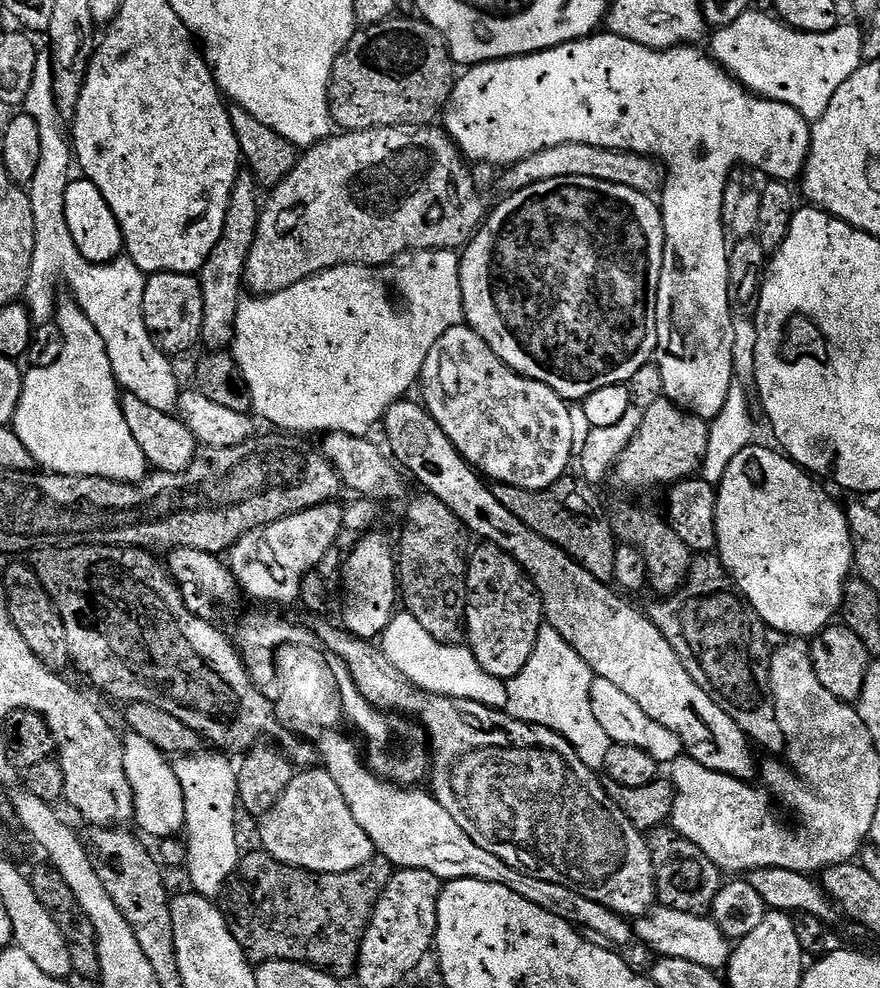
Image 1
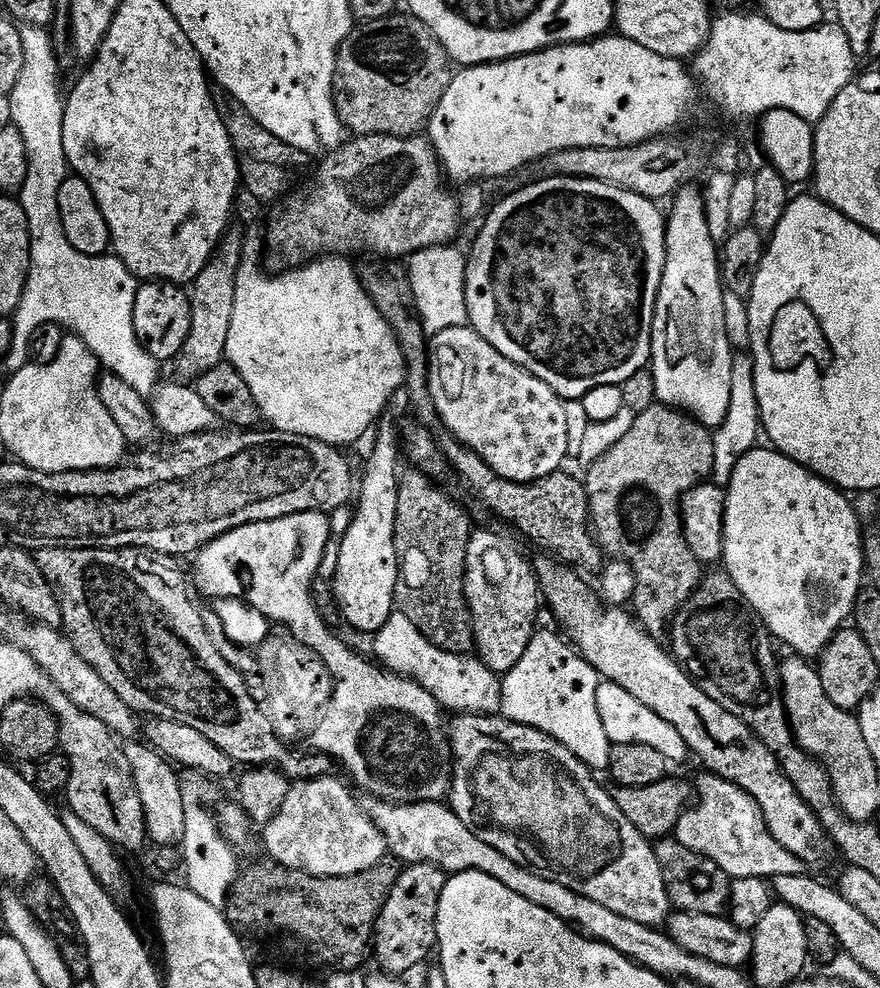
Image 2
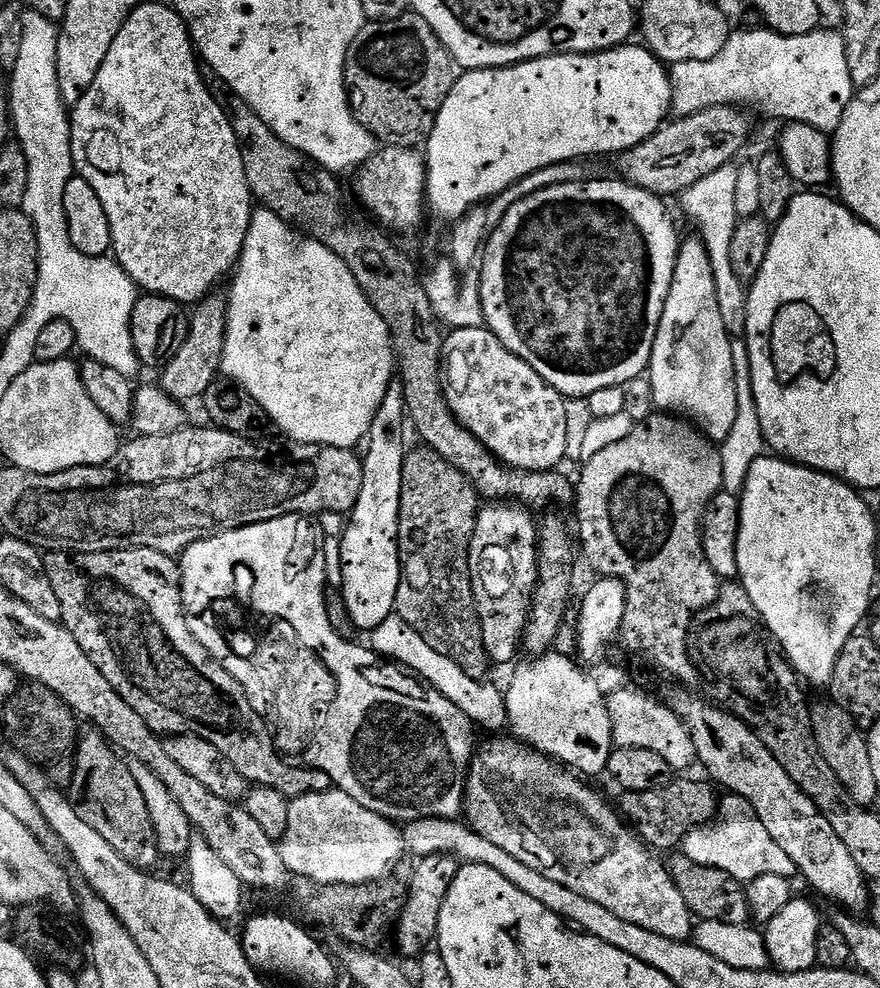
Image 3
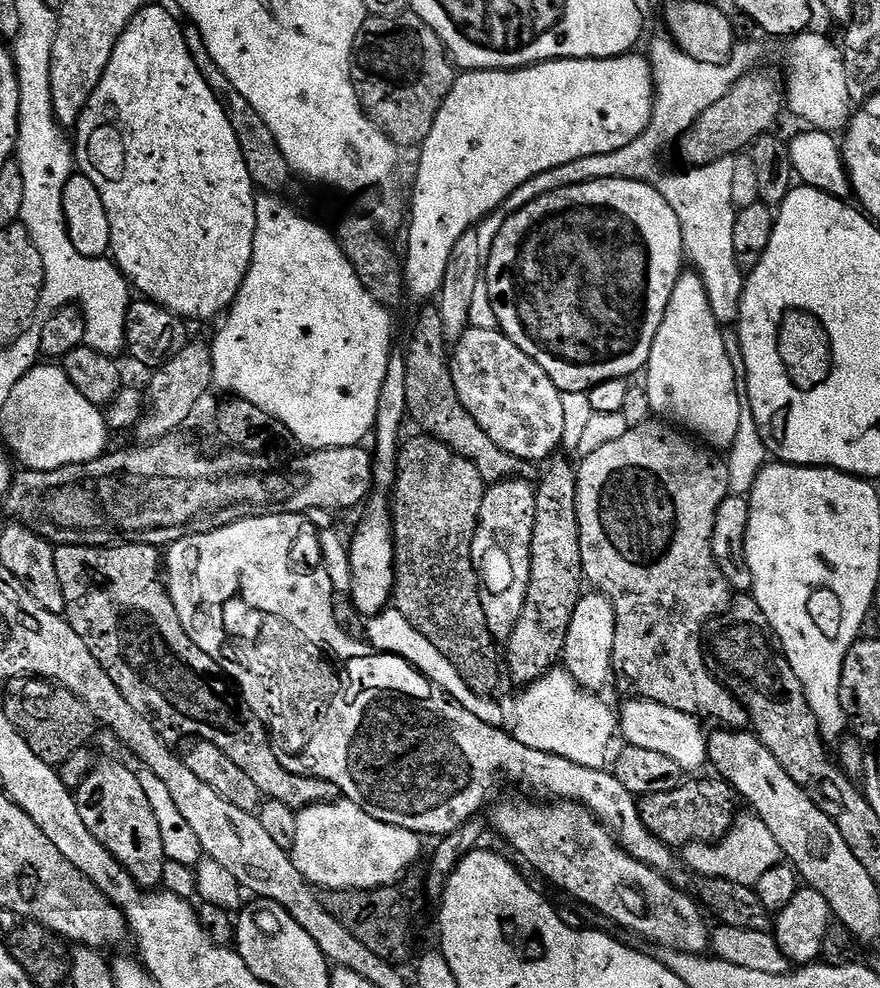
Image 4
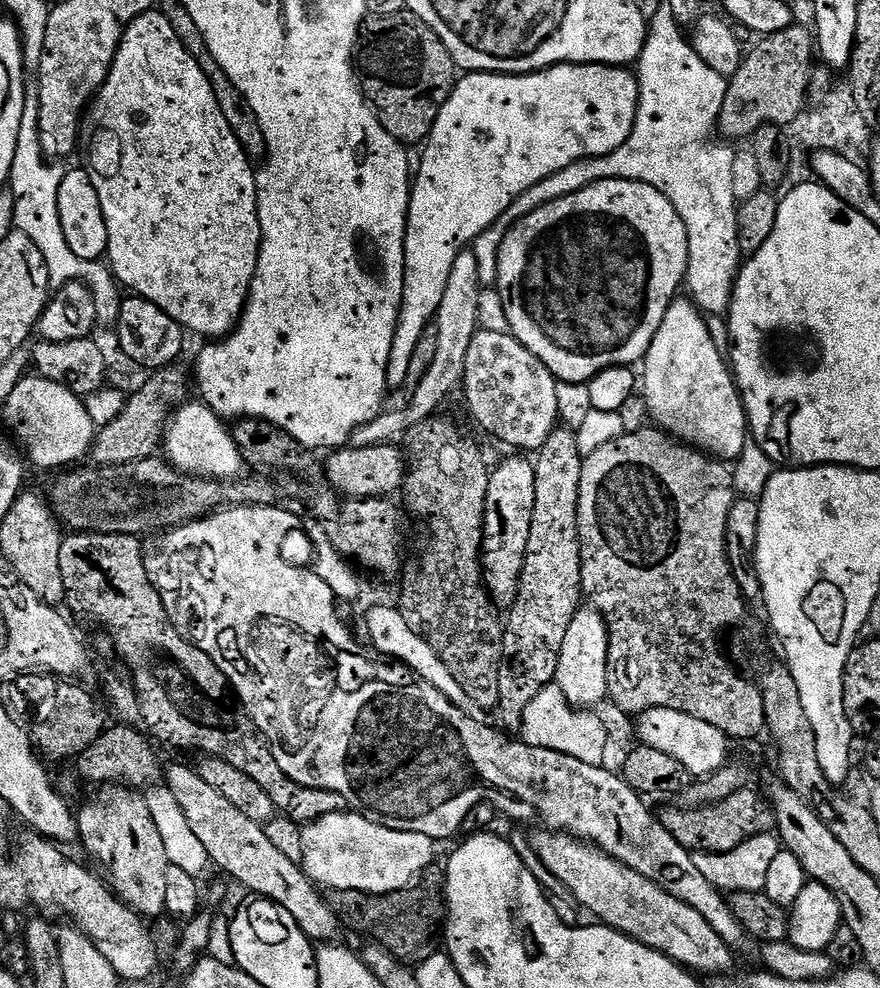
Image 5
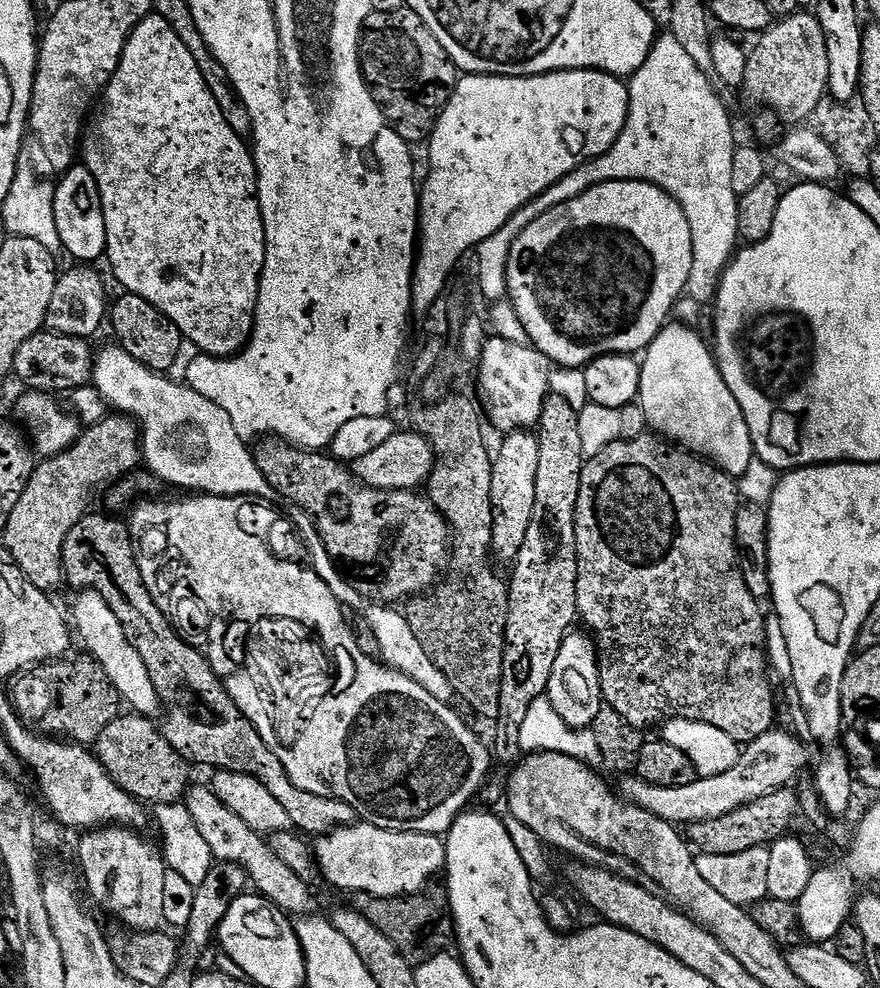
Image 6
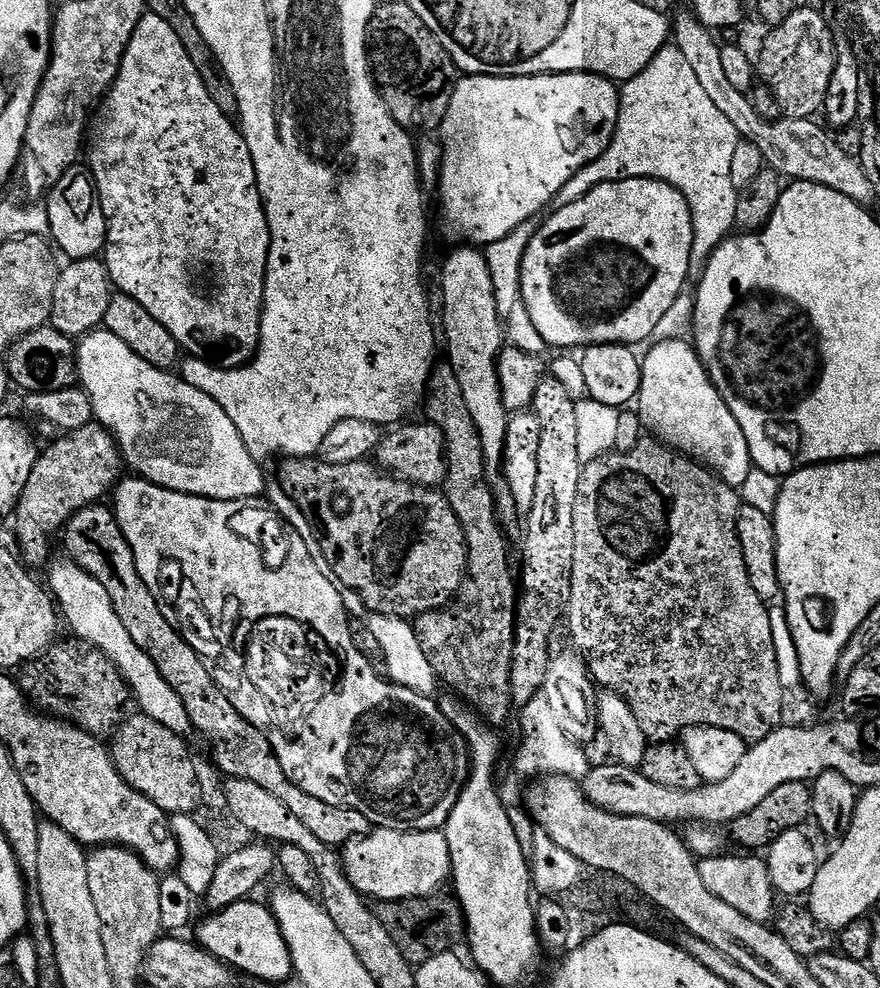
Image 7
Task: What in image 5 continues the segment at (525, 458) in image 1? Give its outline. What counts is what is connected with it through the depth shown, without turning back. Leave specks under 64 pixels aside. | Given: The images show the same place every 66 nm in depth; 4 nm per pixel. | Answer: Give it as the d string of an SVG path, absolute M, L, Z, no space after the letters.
M480 330L470 342L462 383L464 400L473 418L512 450L535 454L558 427L556 419L561 419L562 413L558 408L556 383L550 369L511 334Z

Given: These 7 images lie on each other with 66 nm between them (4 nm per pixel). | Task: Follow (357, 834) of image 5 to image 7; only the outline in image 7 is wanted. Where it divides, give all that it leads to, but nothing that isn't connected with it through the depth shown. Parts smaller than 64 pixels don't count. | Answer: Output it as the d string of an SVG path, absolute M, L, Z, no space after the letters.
M376 828L368 833L367 836L362 836L354 840L348 841L342 848L342 859L344 861L344 872L350 878L352 885L365 896L365 898L373 898L377 901L382 900L414 900L431 896L437 891L436 888L443 880L447 881L452 874L452 855L448 852L448 839L445 838L443 831L437 830L434 832L403 832L402 830L390 830L389 828Z

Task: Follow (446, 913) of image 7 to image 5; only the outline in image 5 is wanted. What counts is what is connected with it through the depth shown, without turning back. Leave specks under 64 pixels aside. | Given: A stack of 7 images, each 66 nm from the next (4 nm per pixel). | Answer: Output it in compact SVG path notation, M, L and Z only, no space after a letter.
M432 884L416 887L409 886L402 892L333 891L330 896L332 912L347 931L349 928L352 932L361 932L368 936L364 938L382 945L402 963L419 966L438 950L438 933L446 920L446 896Z

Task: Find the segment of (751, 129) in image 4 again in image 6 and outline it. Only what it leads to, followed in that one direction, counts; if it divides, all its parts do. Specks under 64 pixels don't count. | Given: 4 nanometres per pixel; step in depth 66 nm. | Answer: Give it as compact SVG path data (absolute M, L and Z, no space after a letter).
M801 10L795 16L783 17L779 22L773 23L759 37L756 49L748 52L746 62L746 78L743 91L749 92L756 104L772 108L784 120L785 125L800 126L811 121L815 108L828 96L828 79L830 78L830 58L826 58L826 36L822 34L822 26L815 15L806 14Z

